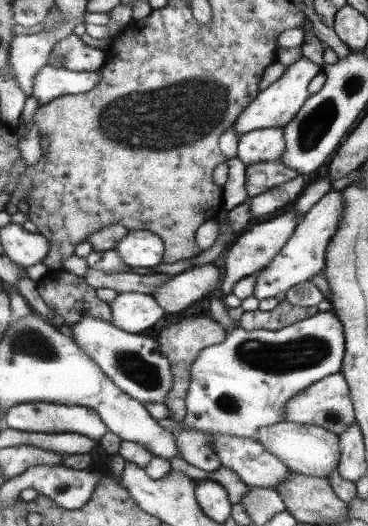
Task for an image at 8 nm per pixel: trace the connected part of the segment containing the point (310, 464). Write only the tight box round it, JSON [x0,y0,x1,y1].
[253,420,340,478]

